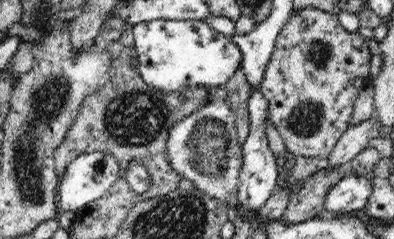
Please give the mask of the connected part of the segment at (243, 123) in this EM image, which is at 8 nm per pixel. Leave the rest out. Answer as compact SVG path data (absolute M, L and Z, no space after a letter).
M241 65L235 75L225 84L224 88L228 90L230 106L236 114L236 126L238 126L239 142L244 143L250 133L250 108L248 100L250 96L256 93L256 90L250 86L246 74L244 74L244 65Z

